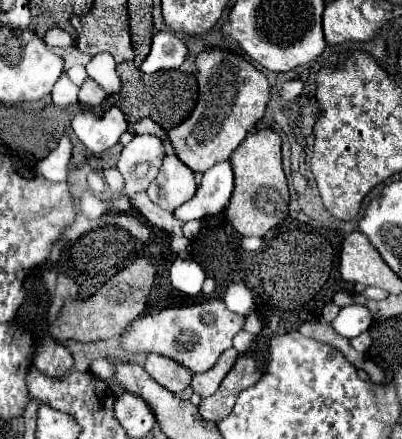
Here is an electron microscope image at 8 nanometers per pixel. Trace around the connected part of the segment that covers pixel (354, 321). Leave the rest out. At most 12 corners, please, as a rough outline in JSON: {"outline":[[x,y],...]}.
{"outline":[[364,307],[340,309],[330,325],[340,337],[352,339],[372,323]]}

